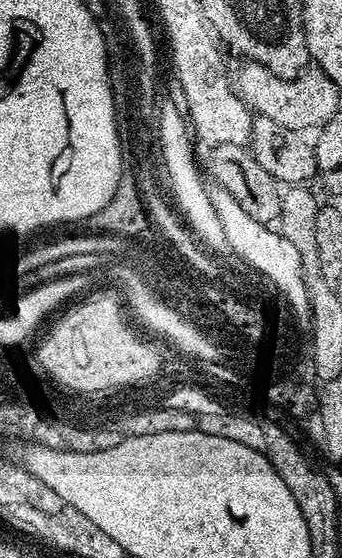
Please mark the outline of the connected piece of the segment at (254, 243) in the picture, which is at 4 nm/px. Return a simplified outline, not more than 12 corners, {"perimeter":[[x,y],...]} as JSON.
{"perimeter":[[225,187],[208,199],[232,251],[307,316],[301,255]]}

